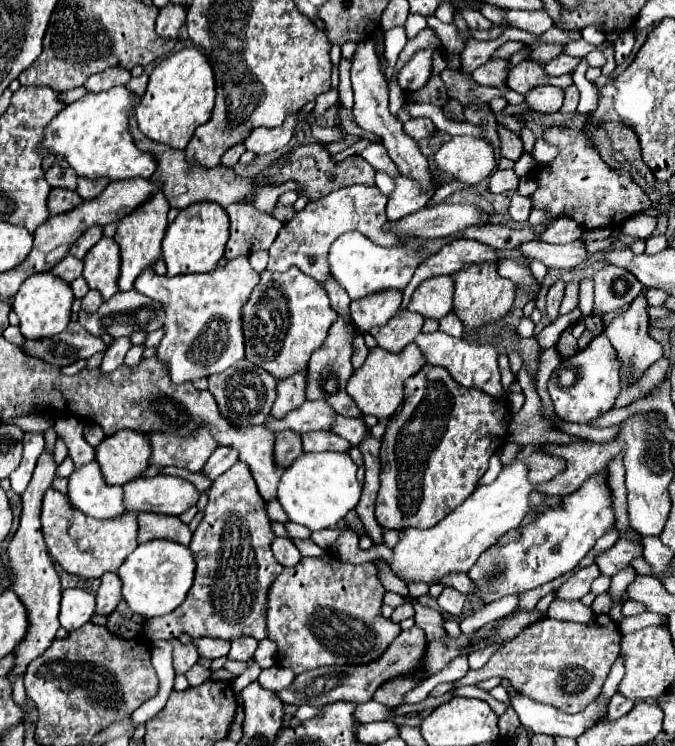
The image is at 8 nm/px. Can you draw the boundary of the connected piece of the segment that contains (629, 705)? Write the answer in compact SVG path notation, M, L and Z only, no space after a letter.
M614 694L612 700L610 700L610 706L608 706L606 720L608 720L608 722L614 722L614 720L622 718L624 714L628 714L632 708L634 708L634 702L632 702L632 700L620 698L620 694Z

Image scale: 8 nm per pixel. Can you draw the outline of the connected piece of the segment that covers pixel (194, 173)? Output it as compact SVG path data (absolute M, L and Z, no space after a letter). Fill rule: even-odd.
M130 116L130 134L134 138L134 144L140 150L154 154L156 172L152 174L152 180L162 182L162 194L166 196L166 200L172 208L182 210L182 208L188 208L190 204L196 204L196 202L216 202L222 208L228 208L230 204L234 204L234 202L242 200L244 196L248 196L252 192L252 188L256 186L252 182L252 178L240 178L232 170L228 170L220 164L214 166L214 168L206 168L206 166L200 166L198 162L188 162L184 150L174 150L174 148L164 146L164 144L154 144L152 140L148 140L138 130L134 116Z

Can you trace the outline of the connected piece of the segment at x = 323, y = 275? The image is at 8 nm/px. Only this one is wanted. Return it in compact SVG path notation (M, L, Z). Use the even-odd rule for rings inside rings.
M352 184L346 188L340 188L336 192L330 192L324 198L312 200L306 204L302 212L298 212L290 222L286 222L276 238L276 242L270 246L270 272L286 272L292 266L300 268L304 274L310 274L316 282L324 284L332 274L328 266L328 250L332 242L348 232L356 230L368 236L370 240L390 246L396 242L396 234L386 232L384 224L388 222L384 212L384 194L376 186L364 186L364 184Z

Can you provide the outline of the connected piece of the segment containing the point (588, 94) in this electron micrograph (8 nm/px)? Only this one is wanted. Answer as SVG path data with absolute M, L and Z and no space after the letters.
M582 58L576 74L572 76L574 78L574 84L580 90L580 104L578 104L578 112L580 114L592 114L596 110L596 106L598 106L598 88L592 82L586 80L586 76L584 76L586 68L588 68L588 64Z

